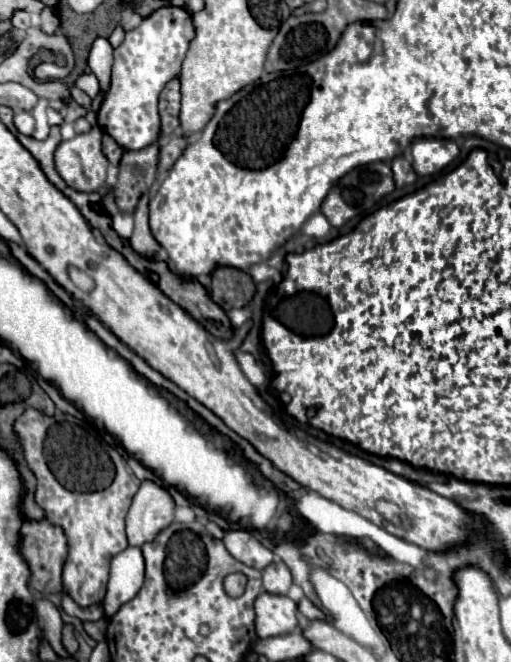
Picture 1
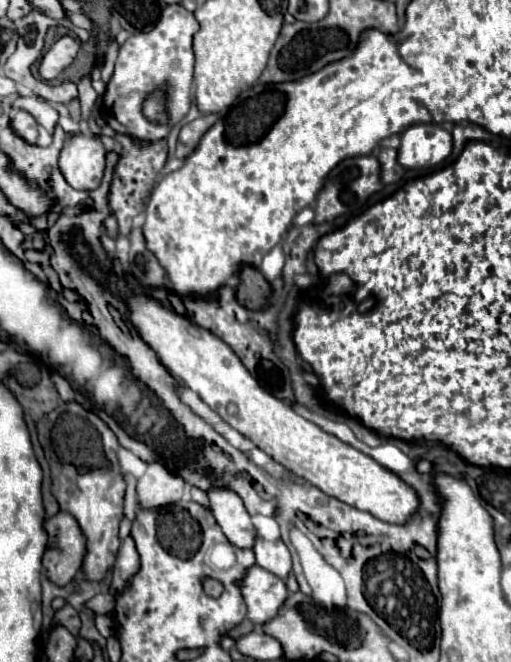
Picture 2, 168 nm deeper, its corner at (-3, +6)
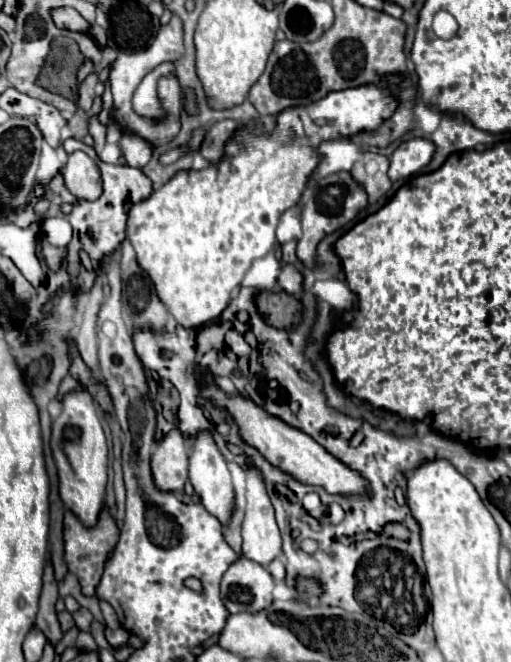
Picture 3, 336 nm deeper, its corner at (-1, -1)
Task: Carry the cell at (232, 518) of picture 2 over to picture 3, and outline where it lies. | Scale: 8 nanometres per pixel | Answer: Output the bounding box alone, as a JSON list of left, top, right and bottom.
[190,431,234,527]

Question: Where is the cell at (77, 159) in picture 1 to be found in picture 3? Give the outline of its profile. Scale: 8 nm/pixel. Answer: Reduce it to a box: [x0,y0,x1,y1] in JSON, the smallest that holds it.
[62,151,102,201]

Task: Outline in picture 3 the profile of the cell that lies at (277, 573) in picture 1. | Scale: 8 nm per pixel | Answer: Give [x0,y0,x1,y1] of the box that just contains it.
[242,465,282,567]

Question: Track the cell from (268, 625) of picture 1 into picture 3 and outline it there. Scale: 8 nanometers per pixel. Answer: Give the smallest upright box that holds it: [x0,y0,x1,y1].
[222,557,274,613]

